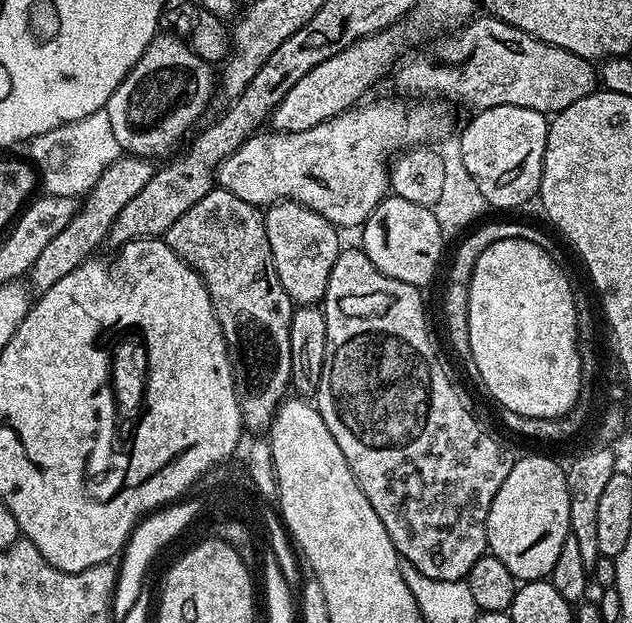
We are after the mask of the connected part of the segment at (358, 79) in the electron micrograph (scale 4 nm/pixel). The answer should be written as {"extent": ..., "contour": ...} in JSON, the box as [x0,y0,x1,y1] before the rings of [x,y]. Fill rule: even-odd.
{"extent":[269,27,402,132],"contour":[[[400,27],[383,29],[372,36],[366,36],[334,57],[320,62],[318,66],[304,75],[286,94],[270,113],[269,127],[275,132],[299,132],[308,130],[333,116],[347,111],[363,99],[362,95],[394,64],[394,40],[402,36]]]}

